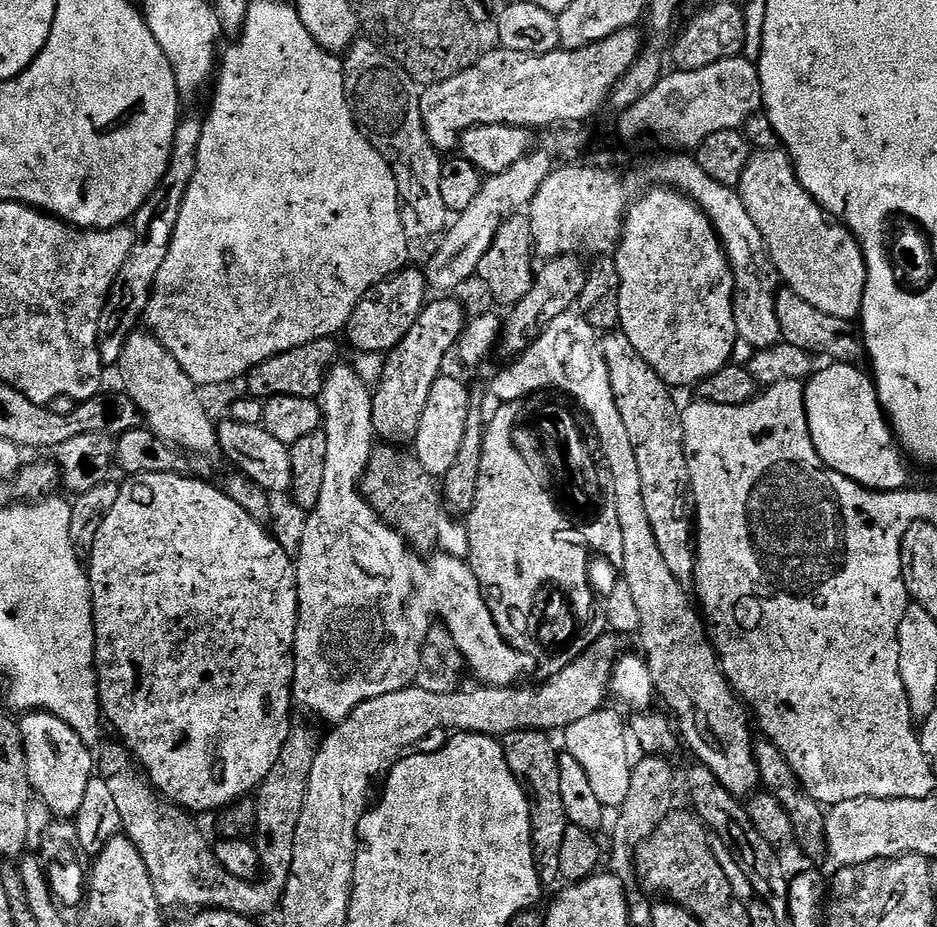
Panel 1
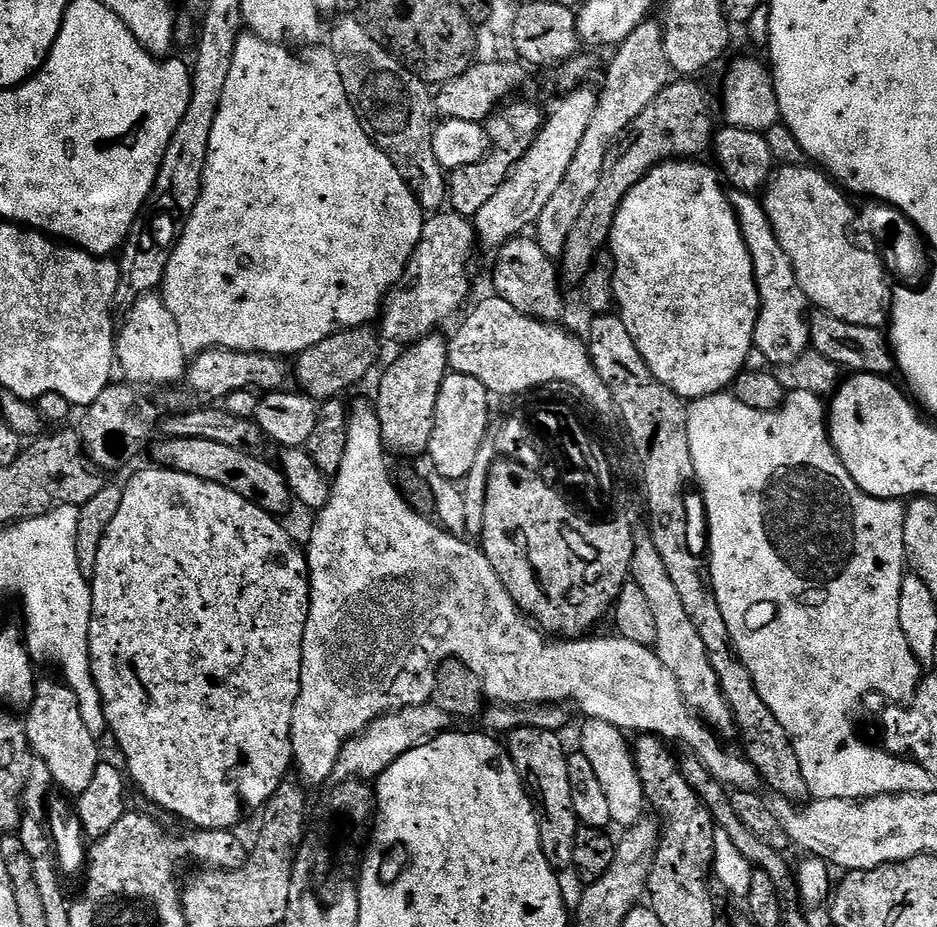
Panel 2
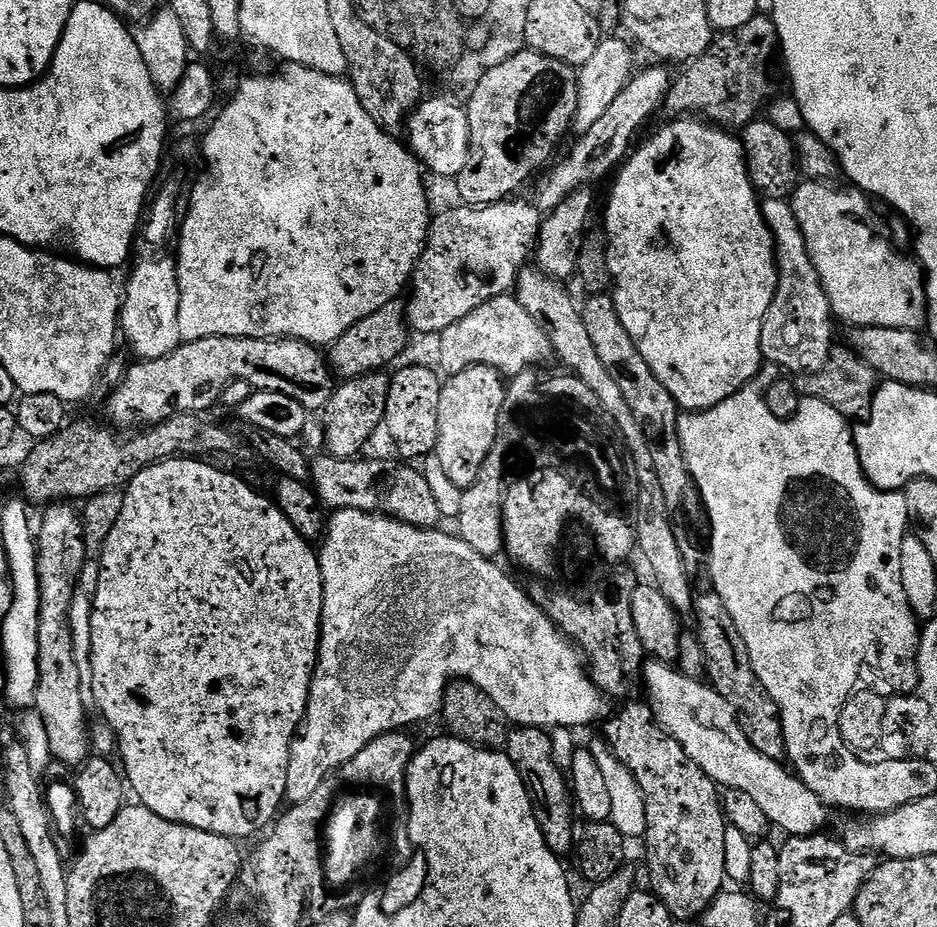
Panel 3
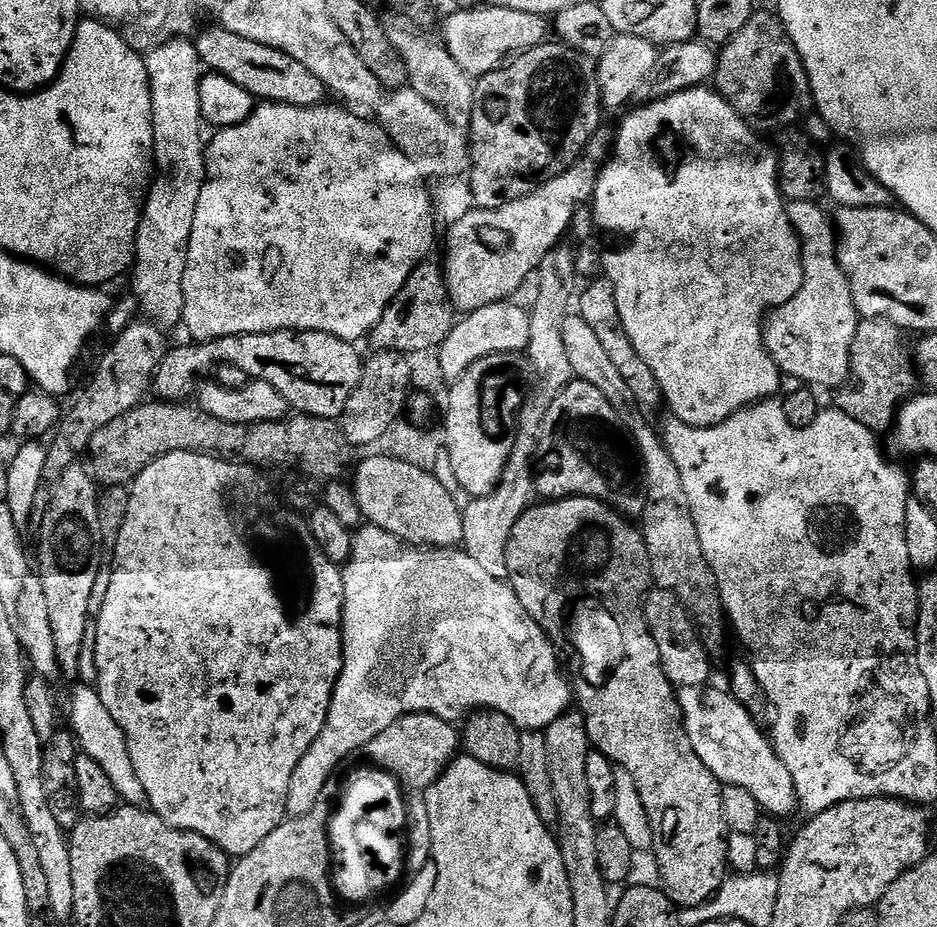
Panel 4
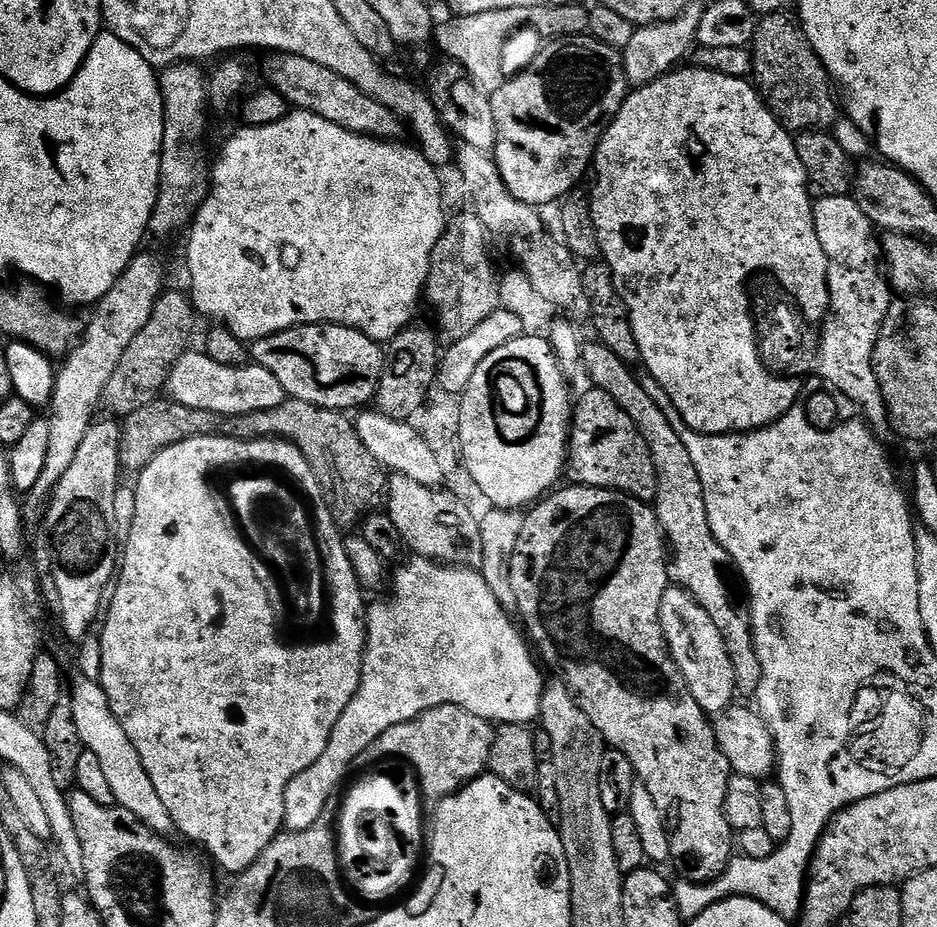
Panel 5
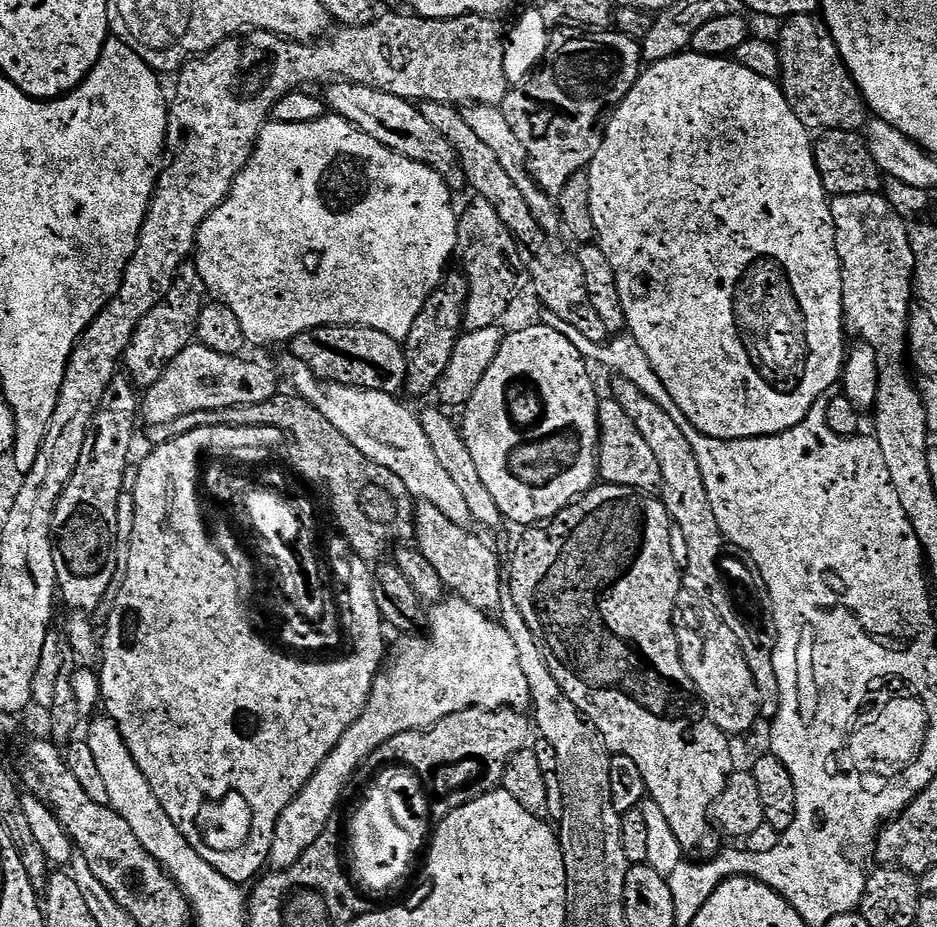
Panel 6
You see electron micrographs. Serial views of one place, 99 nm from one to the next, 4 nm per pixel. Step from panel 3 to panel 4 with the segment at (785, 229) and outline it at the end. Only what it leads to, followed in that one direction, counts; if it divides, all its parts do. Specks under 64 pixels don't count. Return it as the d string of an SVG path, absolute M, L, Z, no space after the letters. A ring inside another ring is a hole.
M816 200L787 201L788 217L800 239L804 281L794 298L779 308L770 323L781 333L792 331L796 336L808 336L808 348L776 347L781 373L785 377L793 376L804 386L836 390L850 379L850 348L862 317L856 311L854 295L850 294L848 273L836 254L838 233L833 217L829 213L827 216L818 205Z

